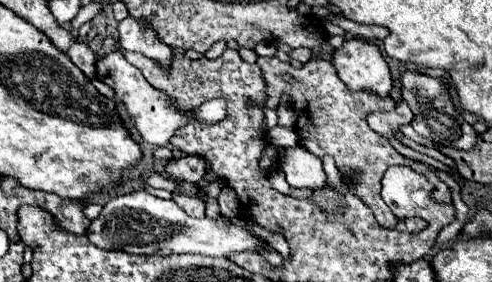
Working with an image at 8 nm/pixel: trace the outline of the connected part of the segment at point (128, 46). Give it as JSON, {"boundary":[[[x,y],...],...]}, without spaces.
{"boundary":[[[126,18],[122,20],[122,24],[118,24],[118,44],[122,50],[132,50],[138,52],[150,60],[154,60],[162,70],[166,68],[166,72],[170,72],[170,64],[174,62],[174,50],[166,44],[162,44],[154,30],[148,28],[144,22],[134,20],[134,18]]]}

